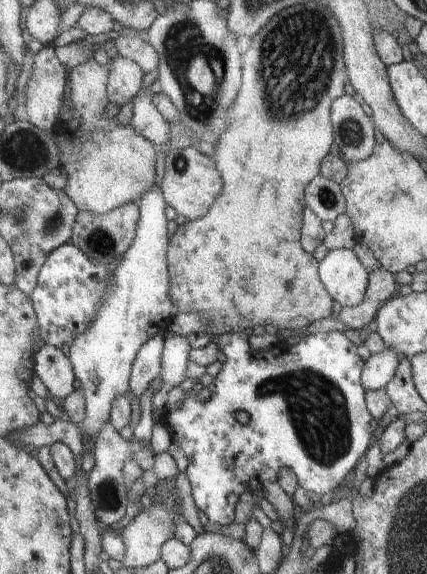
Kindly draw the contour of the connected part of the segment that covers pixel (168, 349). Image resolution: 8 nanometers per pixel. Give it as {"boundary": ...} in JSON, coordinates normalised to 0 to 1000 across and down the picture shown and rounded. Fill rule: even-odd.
{"boundary":[[[407,584],[384,592],[375,662],[386,679],[398,681],[436,660],[445,608],[447,603],[433,585]]]}

